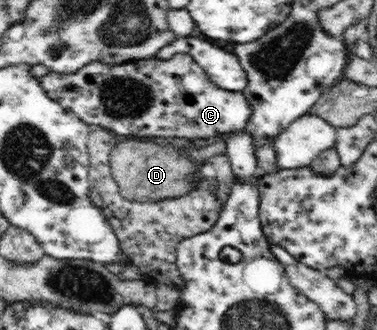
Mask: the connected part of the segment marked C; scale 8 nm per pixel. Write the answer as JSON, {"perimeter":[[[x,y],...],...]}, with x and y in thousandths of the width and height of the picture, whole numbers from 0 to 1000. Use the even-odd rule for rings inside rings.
{"perimeter":[[[464,161],[432,185],[408,173],[334,194],[249,185],[191,224],[135,215],[106,236],[106,258],[236,385],[292,391],[321,412],[560,427],[650,394],[671,348],[647,279],[584,270],[493,161]]]}

